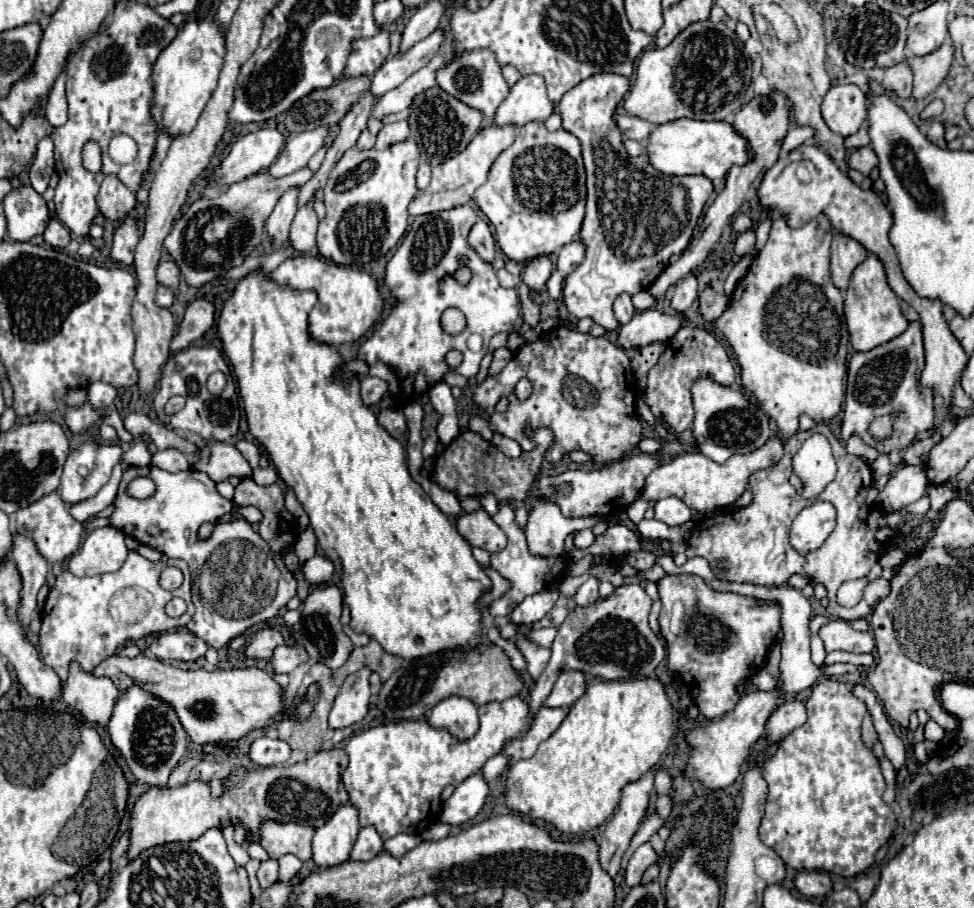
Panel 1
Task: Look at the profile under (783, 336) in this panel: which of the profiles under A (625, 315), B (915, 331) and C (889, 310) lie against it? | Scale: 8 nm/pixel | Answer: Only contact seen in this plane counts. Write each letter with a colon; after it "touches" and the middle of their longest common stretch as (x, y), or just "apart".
A: apart
B: touches (845, 379)
C: touches (845, 321)

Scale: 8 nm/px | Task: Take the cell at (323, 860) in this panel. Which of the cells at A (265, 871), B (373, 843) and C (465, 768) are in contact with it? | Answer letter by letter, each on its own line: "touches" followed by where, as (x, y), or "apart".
A: apart
B: touches (353, 843)
C: touches (356, 814)

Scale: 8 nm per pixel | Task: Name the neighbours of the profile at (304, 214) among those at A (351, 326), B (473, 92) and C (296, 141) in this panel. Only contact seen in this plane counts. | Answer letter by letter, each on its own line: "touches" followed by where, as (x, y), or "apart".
A: touches (303, 255)
B: apart
C: apart

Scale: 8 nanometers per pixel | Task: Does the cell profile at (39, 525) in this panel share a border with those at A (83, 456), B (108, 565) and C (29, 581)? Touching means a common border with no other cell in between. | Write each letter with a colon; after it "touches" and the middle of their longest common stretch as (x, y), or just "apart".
A: touches (62, 500)
B: touches (76, 550)
C: touches (35, 546)

